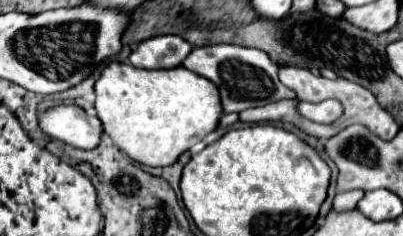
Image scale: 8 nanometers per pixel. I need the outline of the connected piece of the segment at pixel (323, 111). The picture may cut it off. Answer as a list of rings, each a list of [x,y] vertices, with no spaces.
[[[299,100],[297,104],[297,112],[311,120],[311,122],[319,122],[319,124],[331,124],[335,122],[341,114],[343,114],[343,106],[337,100],[323,100],[323,102],[303,102]]]

